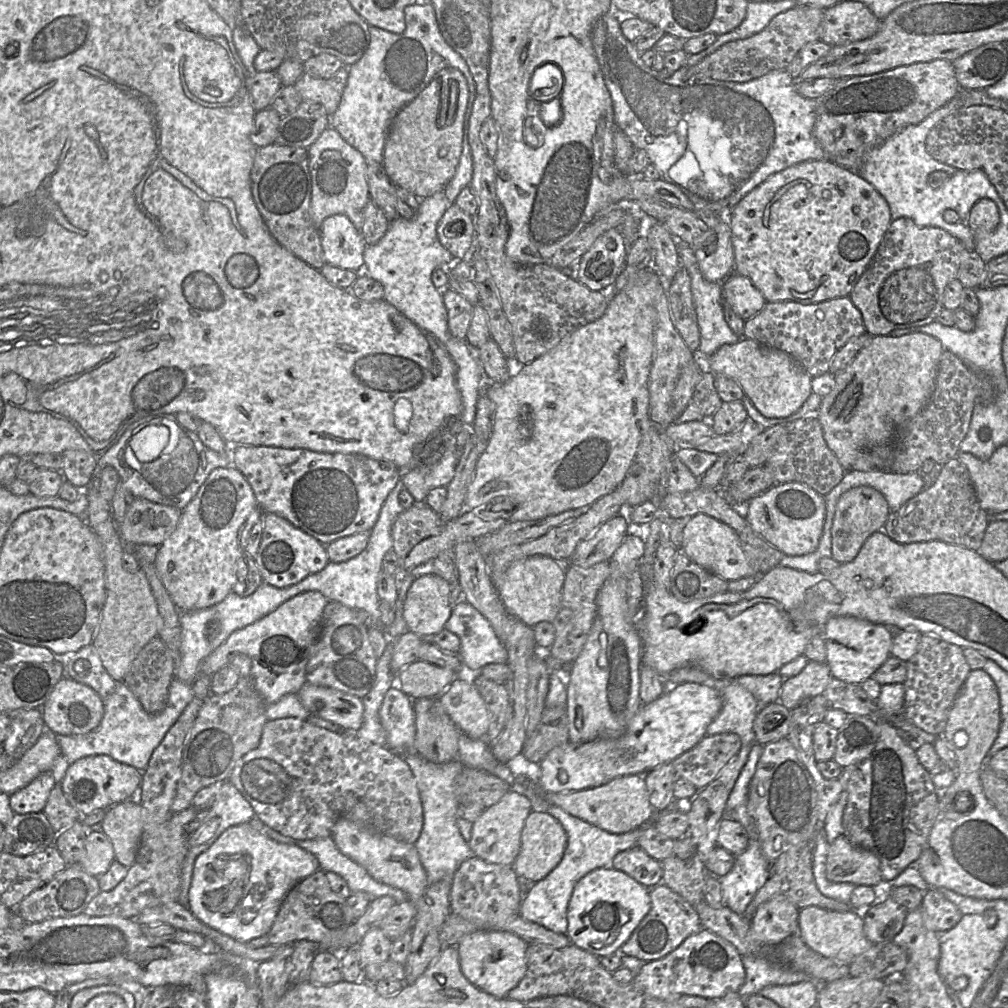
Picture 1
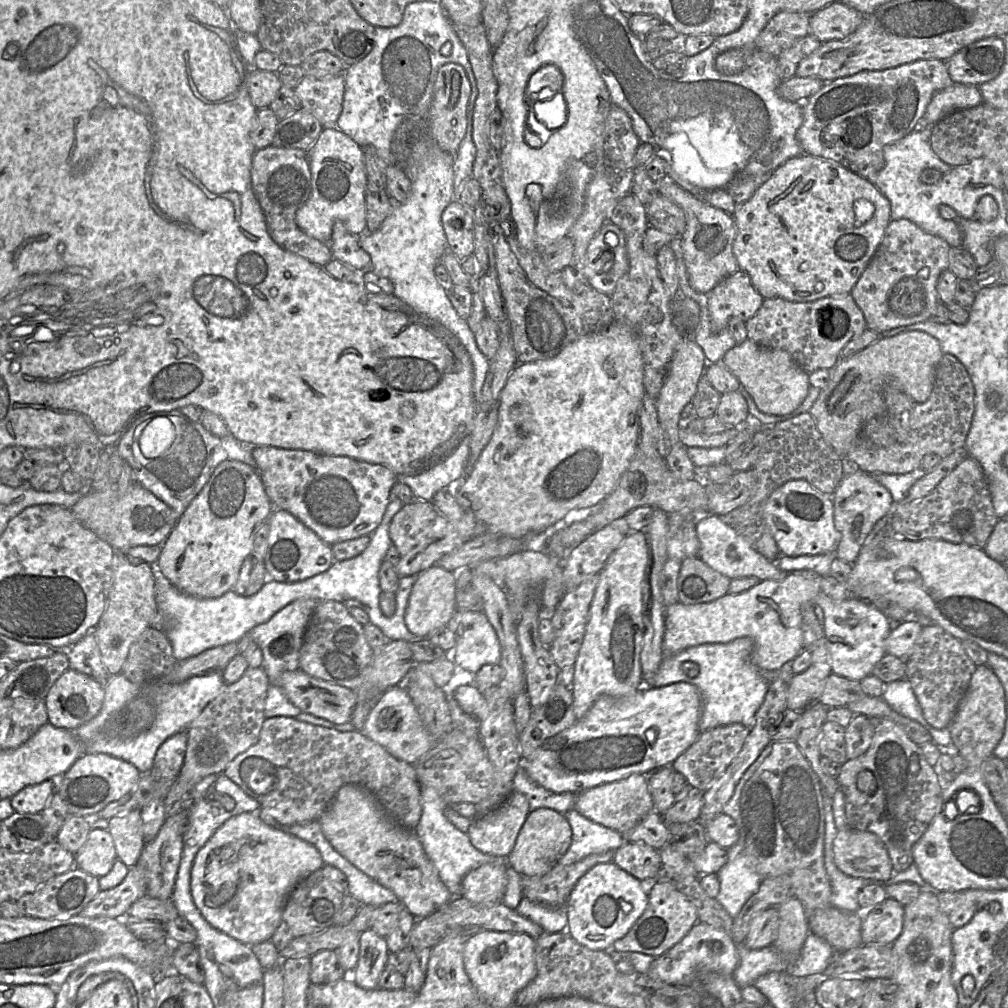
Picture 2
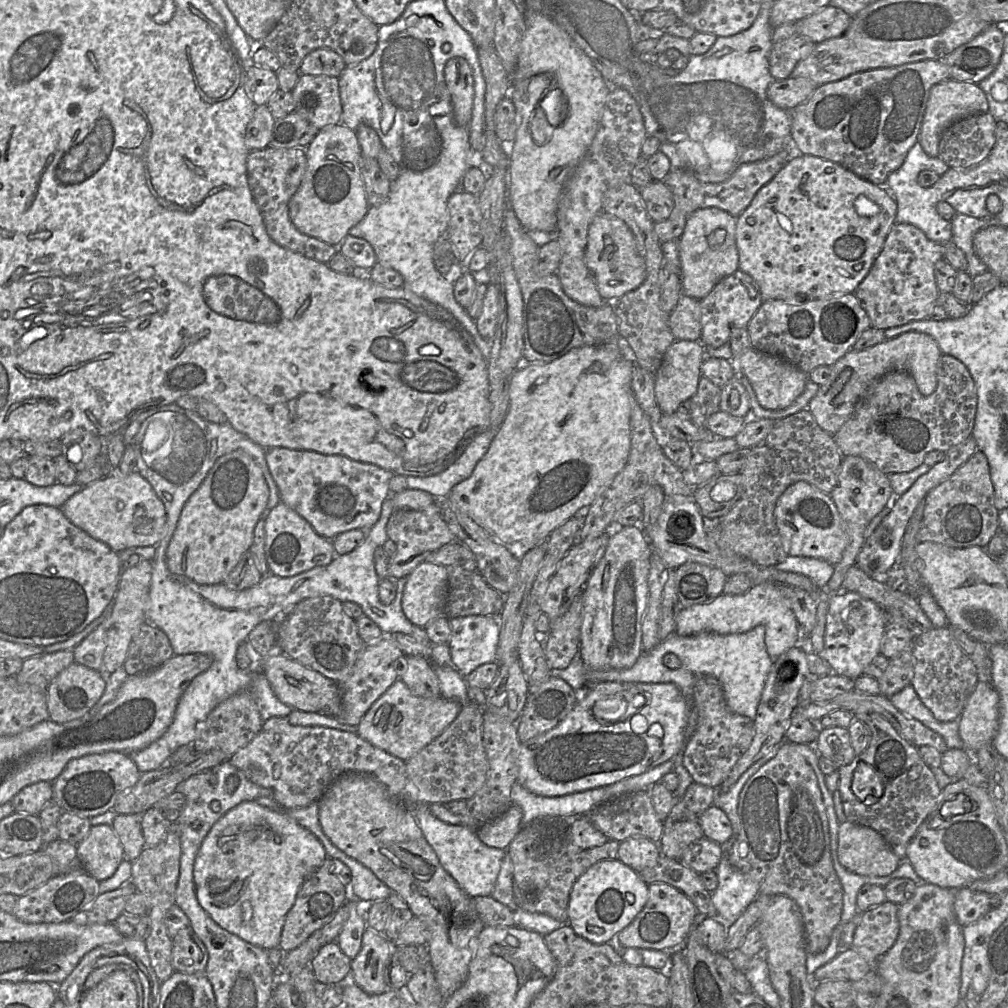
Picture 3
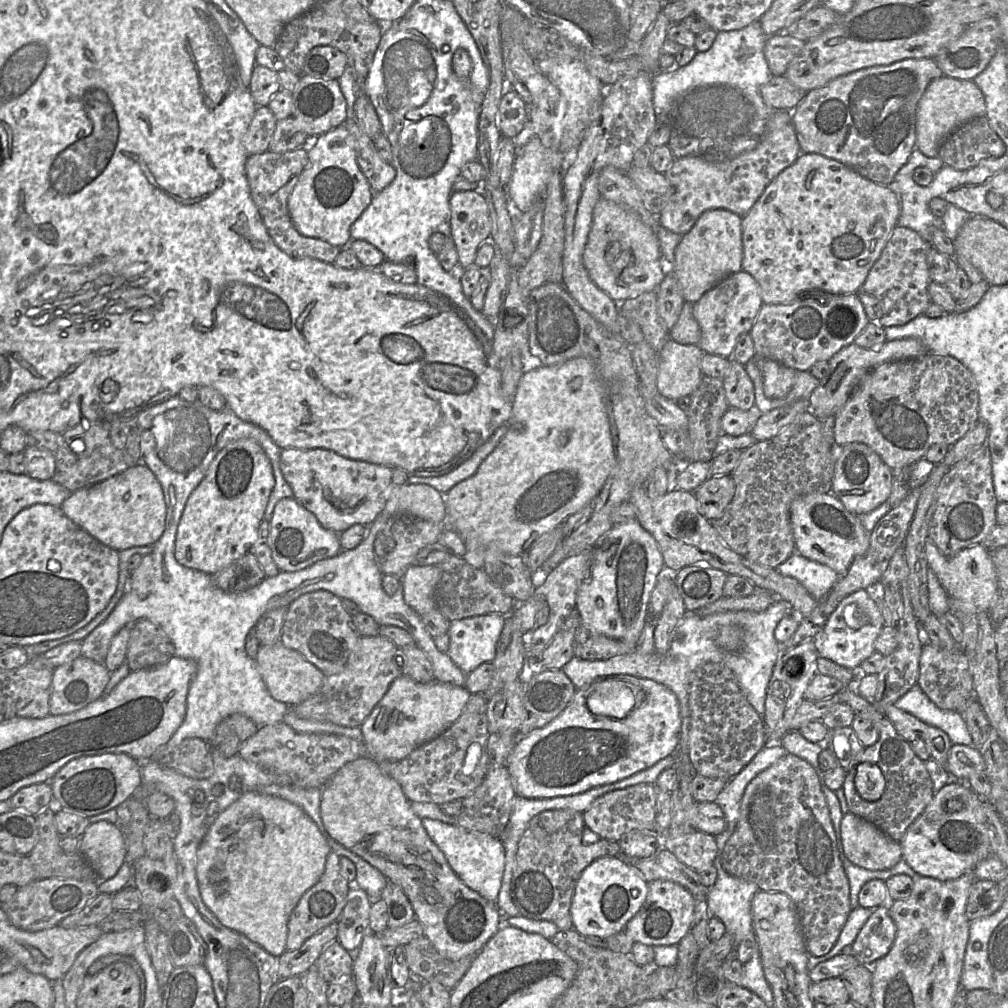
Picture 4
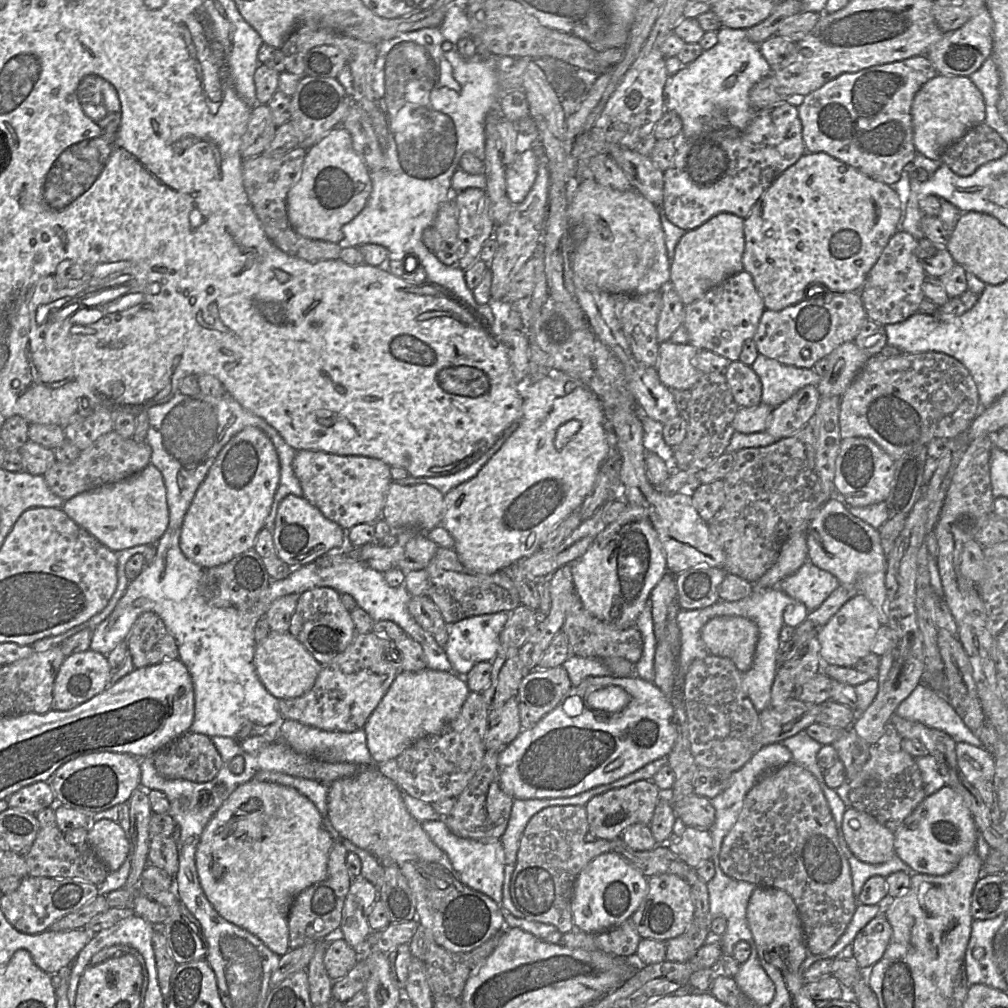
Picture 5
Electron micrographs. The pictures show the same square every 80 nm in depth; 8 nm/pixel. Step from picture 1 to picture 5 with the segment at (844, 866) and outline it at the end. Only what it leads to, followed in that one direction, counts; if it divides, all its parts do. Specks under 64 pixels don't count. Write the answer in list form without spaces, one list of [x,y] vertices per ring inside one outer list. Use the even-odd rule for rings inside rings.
[[[853,807],[843,814],[842,831],[850,850],[862,862],[882,864],[896,854],[894,833],[873,816]]]

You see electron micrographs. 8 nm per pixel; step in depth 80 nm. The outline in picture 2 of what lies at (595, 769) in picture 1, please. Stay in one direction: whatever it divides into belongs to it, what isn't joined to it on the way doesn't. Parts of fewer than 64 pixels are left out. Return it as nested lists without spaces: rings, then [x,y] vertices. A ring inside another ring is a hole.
[[[642,681],[642,687],[629,695],[600,697],[581,719],[546,740],[531,759],[521,757],[520,768],[524,768],[535,783],[553,793],[579,794],[632,774],[649,775],[659,768],[670,766],[697,740],[701,710],[700,692],[692,684],[677,682],[662,687],[648,687]]]

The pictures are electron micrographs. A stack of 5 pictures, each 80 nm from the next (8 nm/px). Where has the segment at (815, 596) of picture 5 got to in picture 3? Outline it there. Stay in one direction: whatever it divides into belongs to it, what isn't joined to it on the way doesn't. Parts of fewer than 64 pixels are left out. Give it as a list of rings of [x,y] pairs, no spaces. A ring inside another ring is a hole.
[[[788,556],[775,567],[780,571],[793,572],[806,576],[819,589],[826,589],[834,573],[834,565],[829,562],[823,559],[802,556]]]

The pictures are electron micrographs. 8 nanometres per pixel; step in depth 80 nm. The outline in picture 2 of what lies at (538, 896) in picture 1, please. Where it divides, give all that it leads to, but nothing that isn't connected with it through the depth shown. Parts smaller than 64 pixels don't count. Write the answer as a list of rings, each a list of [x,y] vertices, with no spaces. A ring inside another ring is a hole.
[[[575,810],[563,815],[571,827],[572,840],[558,861],[561,865],[570,865],[591,854],[616,851],[625,844],[622,834],[592,822]],[[522,897],[516,912],[540,925],[546,932],[566,931],[567,903],[560,907],[550,907]]]

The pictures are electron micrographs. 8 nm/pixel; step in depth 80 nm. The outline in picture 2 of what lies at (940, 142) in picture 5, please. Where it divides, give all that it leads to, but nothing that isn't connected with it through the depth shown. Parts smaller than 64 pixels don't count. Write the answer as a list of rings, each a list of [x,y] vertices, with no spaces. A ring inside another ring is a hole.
[[[953,83],[937,91],[928,103],[918,127],[931,128],[936,122],[953,111],[979,105],[983,102],[979,86]]]

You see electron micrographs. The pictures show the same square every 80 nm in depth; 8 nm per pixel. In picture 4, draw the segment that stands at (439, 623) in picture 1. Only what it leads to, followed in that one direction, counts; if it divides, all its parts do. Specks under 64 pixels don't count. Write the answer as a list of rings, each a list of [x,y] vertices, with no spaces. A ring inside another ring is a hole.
[[[411,565],[402,575],[404,601],[420,616],[437,608],[435,593],[440,578],[439,565]]]

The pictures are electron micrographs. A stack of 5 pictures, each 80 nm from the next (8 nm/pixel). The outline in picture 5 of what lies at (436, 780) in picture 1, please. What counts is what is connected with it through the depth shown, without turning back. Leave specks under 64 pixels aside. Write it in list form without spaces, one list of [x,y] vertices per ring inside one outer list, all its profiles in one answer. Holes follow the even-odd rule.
[[[444,819],[427,820],[421,824],[430,839],[448,856],[462,883],[489,896],[500,906],[505,867],[501,841],[479,842],[458,837],[449,830]]]

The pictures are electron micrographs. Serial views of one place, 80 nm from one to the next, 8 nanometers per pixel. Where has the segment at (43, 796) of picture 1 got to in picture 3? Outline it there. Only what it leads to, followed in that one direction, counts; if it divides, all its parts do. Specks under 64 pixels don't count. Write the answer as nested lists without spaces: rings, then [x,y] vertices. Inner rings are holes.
[[[39,781],[21,789],[11,800],[14,812],[38,815],[53,799],[52,782]]]

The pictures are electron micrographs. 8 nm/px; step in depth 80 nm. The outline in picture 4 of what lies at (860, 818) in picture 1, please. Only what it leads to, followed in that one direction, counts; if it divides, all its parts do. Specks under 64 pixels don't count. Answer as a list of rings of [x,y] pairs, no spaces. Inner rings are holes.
[[[847,686],[839,692],[839,696],[842,703],[853,710],[855,716],[871,720],[879,730],[877,742],[866,747],[855,759],[854,765],[846,772],[842,788],[848,812],[872,823],[899,843],[907,828],[923,813],[935,795],[925,762],[913,752],[911,744],[897,732],[893,723],[885,716],[885,713],[878,711],[871,702],[859,695],[853,686]],[[861,763],[876,765],[884,776],[886,787],[883,795],[877,801],[869,802],[862,799],[856,790],[854,779],[857,773],[857,766]]]

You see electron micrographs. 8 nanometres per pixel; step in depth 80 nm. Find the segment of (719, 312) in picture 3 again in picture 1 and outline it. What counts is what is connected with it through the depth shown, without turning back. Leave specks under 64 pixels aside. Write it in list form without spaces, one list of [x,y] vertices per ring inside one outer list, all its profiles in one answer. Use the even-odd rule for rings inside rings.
[[[736,272],[721,283],[721,296],[723,302],[745,321],[759,313],[767,302],[749,278]]]

